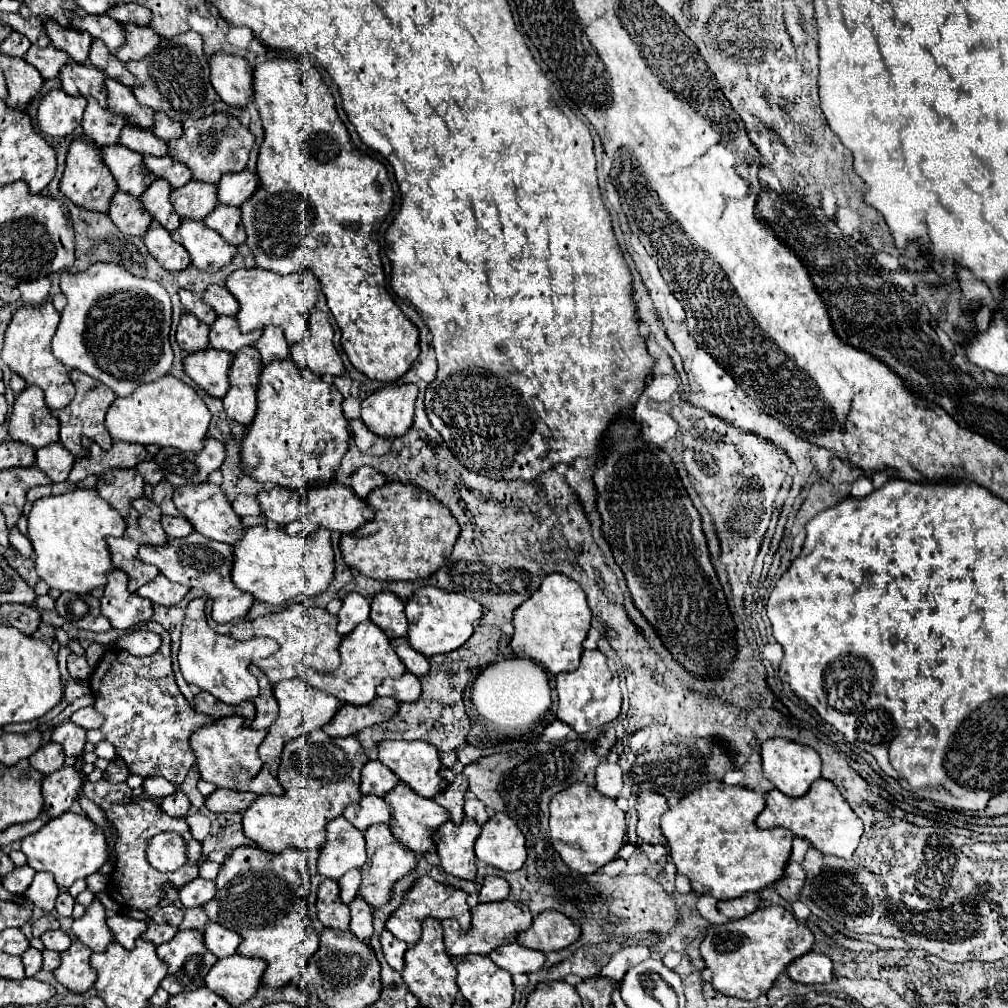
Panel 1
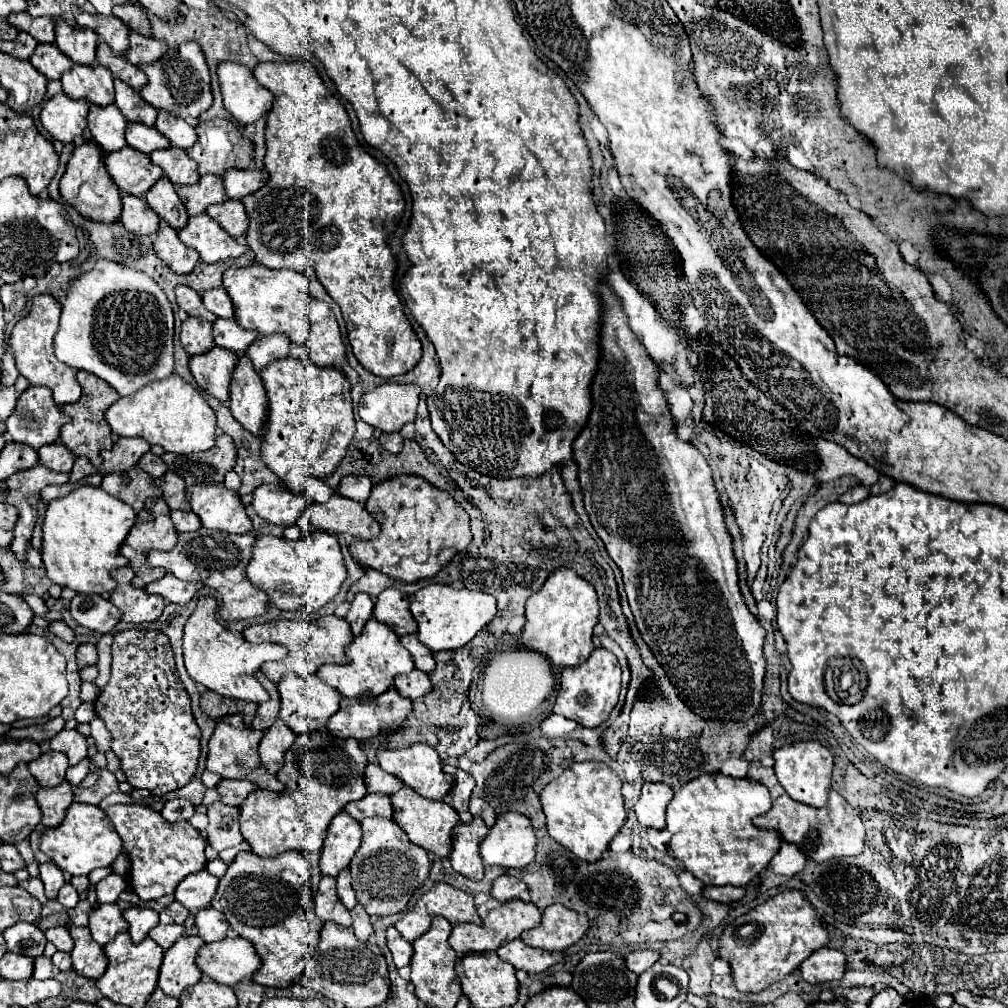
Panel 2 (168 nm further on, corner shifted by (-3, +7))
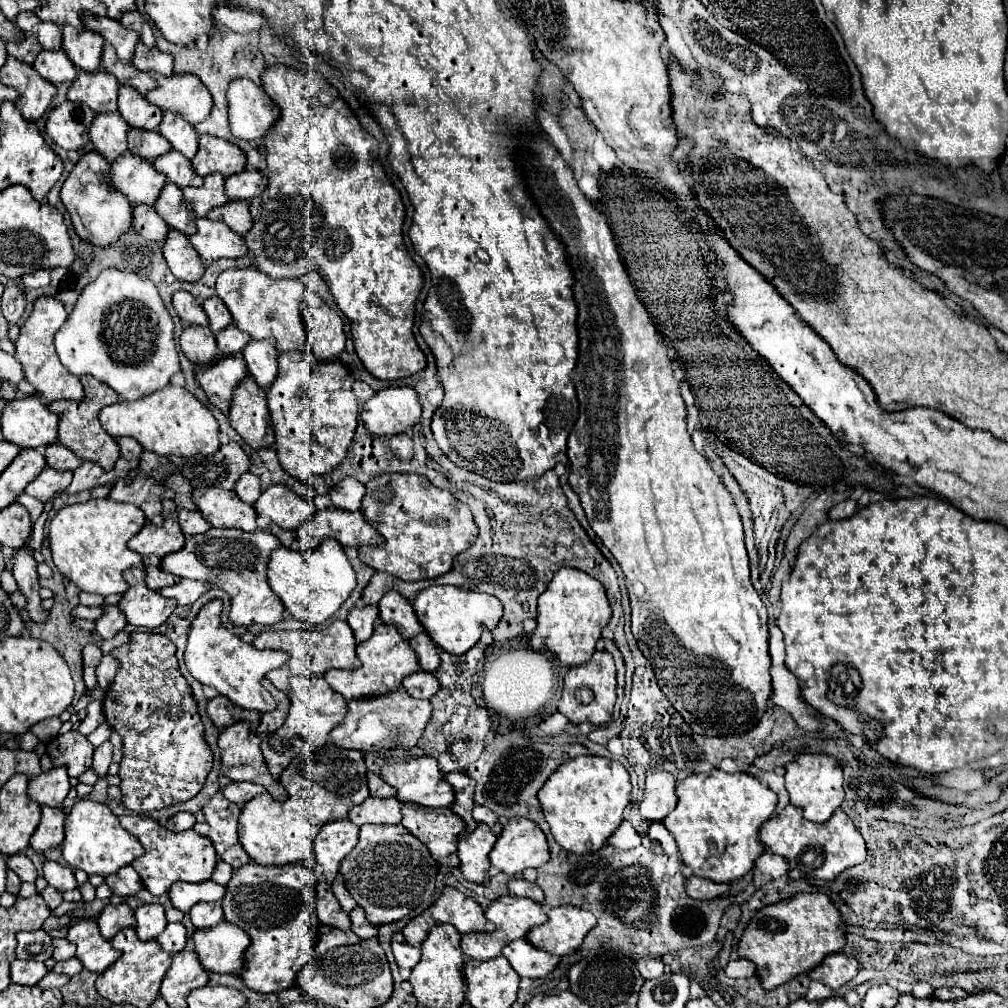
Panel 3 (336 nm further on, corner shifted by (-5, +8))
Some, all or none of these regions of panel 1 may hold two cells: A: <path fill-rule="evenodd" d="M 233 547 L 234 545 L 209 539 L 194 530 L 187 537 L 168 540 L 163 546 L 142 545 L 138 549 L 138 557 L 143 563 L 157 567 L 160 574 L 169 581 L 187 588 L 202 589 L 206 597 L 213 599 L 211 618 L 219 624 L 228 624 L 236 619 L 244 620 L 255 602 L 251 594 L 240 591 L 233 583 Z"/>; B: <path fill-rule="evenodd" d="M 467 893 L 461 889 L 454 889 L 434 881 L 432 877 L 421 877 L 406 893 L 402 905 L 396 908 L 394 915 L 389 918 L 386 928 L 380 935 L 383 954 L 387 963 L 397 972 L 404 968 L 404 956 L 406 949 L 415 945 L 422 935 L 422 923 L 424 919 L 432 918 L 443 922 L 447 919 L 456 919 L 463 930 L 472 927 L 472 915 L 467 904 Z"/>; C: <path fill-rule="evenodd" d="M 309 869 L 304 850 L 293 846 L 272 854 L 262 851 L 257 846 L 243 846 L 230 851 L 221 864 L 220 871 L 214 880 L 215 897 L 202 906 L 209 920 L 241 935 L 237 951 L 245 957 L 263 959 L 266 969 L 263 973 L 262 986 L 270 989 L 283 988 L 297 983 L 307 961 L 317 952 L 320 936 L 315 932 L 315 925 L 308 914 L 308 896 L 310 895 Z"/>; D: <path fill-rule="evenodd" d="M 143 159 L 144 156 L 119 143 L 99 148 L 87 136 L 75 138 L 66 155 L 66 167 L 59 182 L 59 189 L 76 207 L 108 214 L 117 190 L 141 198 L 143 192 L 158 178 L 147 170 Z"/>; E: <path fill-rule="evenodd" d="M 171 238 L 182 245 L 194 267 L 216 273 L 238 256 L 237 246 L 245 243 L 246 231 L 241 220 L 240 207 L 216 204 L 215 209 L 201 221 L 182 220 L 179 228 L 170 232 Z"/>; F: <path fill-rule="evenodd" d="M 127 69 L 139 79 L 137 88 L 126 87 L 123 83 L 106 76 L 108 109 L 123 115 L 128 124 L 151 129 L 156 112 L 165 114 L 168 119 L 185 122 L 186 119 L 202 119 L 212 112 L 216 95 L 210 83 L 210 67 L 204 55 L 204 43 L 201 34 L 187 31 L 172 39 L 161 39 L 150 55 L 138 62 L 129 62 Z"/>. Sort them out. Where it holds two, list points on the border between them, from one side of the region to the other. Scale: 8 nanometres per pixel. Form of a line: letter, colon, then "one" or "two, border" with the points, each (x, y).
A: one
B: two, border (385, 928), (397, 937), (408, 946)
C: one
D: two, border (101, 148), (102, 160), (110, 170), (110, 174), (116, 182), (118, 189)
E: two, border (201, 220), (210, 228), (213, 228), (227, 242), (236, 246)
F: two, border (132, 88), (134, 96), (142, 104), (149, 106), (155, 112)

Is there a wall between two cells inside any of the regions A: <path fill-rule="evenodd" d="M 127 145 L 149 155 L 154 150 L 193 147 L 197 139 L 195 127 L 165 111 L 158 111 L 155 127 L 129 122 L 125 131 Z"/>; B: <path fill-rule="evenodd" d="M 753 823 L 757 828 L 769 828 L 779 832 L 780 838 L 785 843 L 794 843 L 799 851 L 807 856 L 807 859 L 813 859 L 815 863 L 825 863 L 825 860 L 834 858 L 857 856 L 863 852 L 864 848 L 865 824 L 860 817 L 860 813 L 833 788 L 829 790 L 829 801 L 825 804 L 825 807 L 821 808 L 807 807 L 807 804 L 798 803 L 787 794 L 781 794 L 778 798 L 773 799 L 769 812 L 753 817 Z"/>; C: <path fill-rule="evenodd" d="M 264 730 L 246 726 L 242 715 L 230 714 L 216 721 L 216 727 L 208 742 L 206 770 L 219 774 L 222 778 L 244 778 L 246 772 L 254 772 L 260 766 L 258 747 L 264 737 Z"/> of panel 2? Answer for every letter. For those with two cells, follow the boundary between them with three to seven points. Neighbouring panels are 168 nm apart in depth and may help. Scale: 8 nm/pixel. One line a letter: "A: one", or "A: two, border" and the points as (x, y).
A: two, border (154, 127), (170, 142), (171, 146)
B: one
C: one

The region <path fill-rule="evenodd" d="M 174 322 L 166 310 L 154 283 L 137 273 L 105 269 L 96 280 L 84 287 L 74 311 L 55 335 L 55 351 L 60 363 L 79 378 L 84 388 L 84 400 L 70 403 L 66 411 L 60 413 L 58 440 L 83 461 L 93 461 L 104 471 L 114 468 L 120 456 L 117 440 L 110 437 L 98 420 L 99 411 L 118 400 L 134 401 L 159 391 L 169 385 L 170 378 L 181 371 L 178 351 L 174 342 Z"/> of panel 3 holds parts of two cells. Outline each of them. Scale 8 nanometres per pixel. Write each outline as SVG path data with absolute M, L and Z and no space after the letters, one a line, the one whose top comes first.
M111 268L102 271L94 282L89 283L87 287L84 287L82 294L79 299L77 299L77 303L75 303L74 311L70 313L68 319L66 319L59 331L56 332L55 351L59 357L60 363L62 363L72 375L76 375L78 378L83 375L91 375L91 377L94 377L97 381L101 381L105 385L108 385L108 387L114 389L116 393L118 393L119 400L134 401L166 387L166 385L169 385L170 378L183 369L179 365L179 353L176 350L174 340L173 319L170 312L166 310L154 283L137 273L128 273Z
M83 375L79 377L79 381L84 388L84 400L81 400L80 403L70 403L68 409L60 413L60 423L58 423L59 443L70 449L81 460L93 461L100 465L104 471L112 471L120 456L119 445L114 437L110 437L102 429L98 417L99 411L103 407L118 402L118 393L101 381L97 381L91 375Z

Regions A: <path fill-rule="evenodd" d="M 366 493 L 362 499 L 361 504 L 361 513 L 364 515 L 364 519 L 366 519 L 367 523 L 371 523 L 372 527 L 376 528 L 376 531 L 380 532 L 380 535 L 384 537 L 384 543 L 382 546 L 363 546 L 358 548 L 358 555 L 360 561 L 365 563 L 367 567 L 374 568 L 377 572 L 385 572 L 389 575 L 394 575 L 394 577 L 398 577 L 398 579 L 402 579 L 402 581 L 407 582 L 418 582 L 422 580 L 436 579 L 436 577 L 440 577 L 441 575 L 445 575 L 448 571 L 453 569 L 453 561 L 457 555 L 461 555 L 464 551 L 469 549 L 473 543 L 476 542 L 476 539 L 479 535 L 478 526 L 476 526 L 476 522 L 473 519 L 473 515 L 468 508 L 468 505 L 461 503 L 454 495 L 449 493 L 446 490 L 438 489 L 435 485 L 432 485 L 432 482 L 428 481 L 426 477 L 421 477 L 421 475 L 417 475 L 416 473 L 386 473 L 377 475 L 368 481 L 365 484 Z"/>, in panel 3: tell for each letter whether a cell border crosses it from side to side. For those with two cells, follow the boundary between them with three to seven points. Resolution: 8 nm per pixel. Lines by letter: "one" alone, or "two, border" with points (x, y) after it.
A: one

